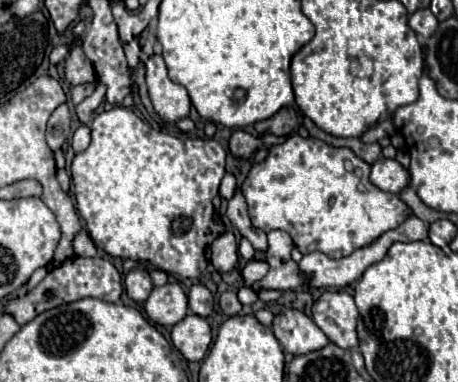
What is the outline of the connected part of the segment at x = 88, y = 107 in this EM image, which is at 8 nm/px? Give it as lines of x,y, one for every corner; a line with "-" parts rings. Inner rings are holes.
98,83
98,87
94,89
94,93
90,95
90,97
86,97
78,107
76,107
76,113
78,113
78,119
84,123
84,125
88,125
90,123
90,119
92,119
92,113
94,113
94,109
102,103
102,99
104,99
104,95
106,95
106,87
102,85
102,83

